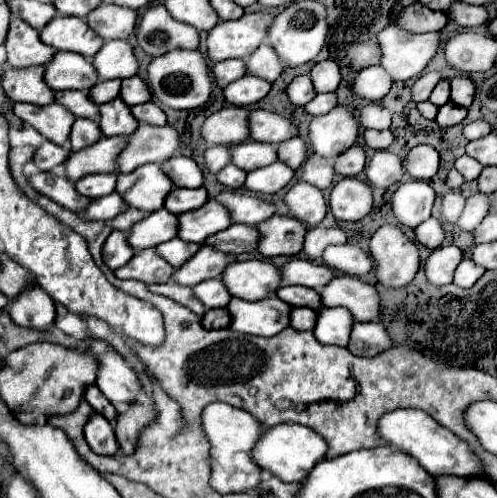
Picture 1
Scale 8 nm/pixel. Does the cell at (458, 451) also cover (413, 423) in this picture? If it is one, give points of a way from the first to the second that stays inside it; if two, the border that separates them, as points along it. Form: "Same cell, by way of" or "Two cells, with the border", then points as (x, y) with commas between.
Same cell, by way of (433, 443)

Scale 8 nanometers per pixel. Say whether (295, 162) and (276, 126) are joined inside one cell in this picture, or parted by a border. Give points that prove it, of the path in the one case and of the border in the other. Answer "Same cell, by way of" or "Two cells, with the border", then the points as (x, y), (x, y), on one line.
Two cells, with the border (276, 145), (283, 143), (288, 139), (292, 139), (292, 137), (298, 136)

